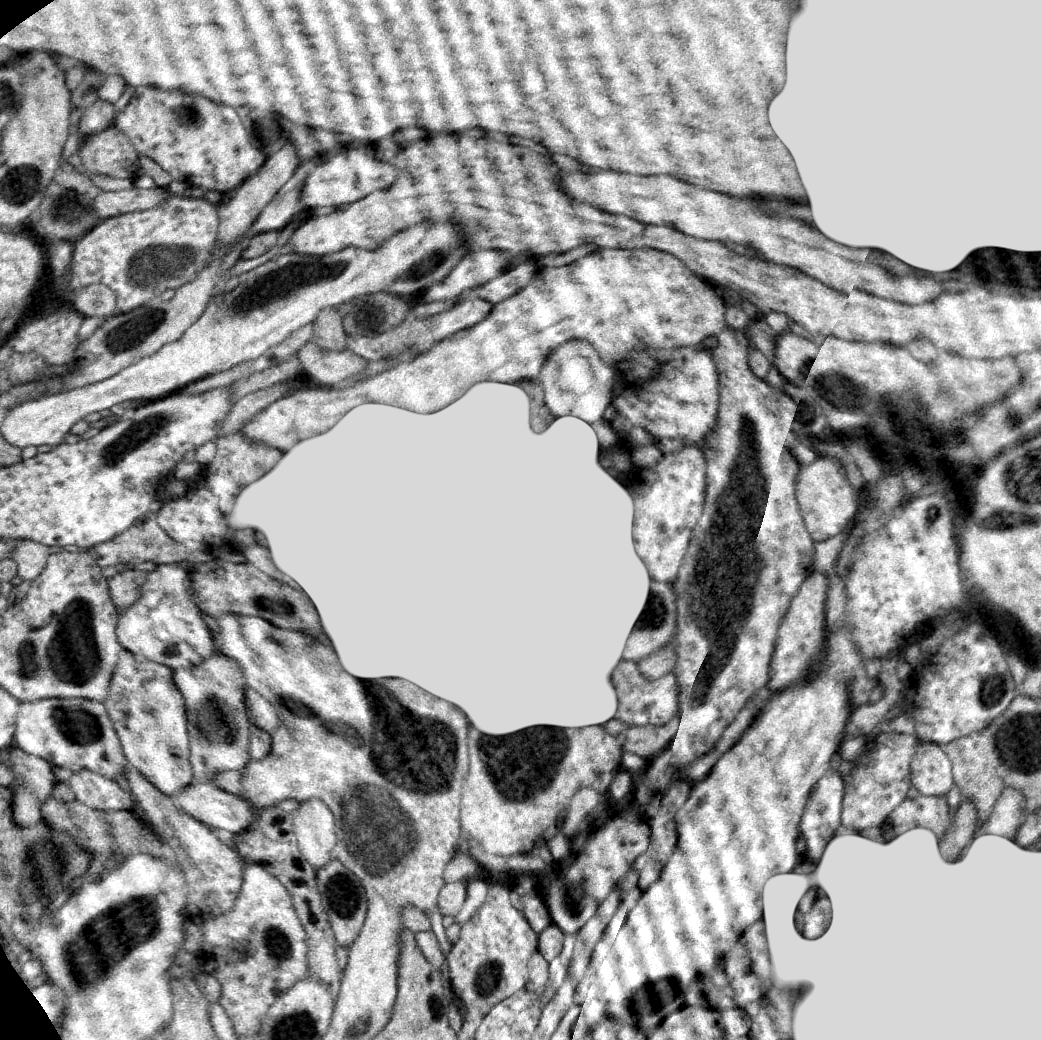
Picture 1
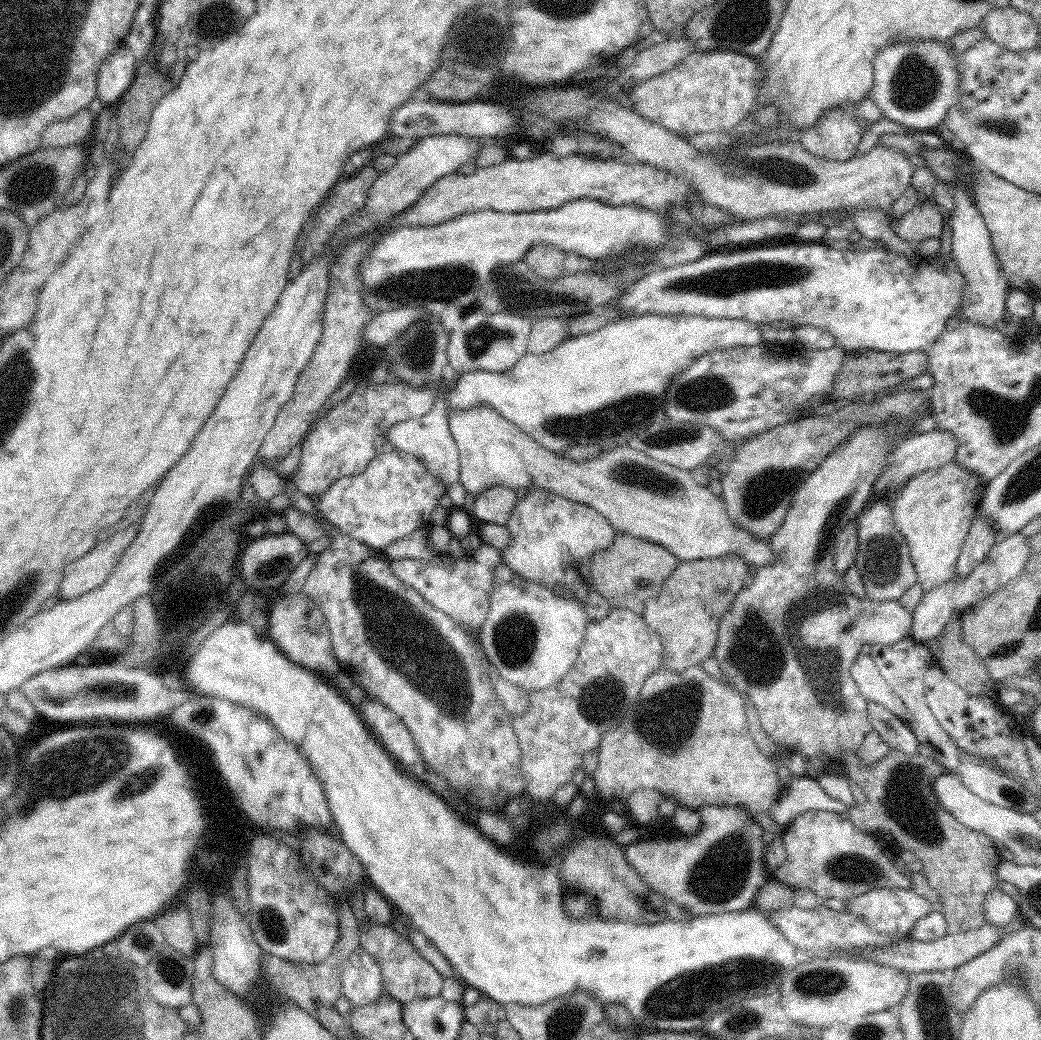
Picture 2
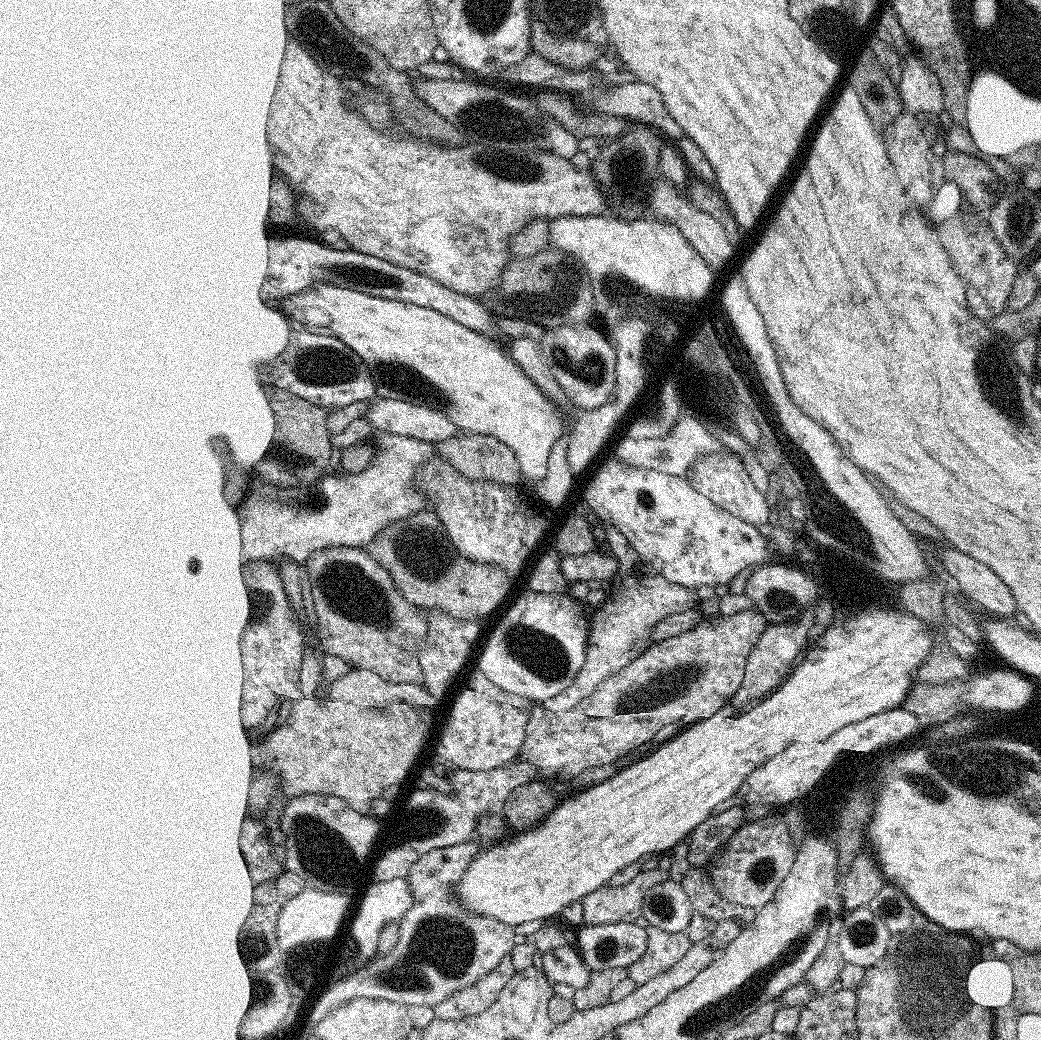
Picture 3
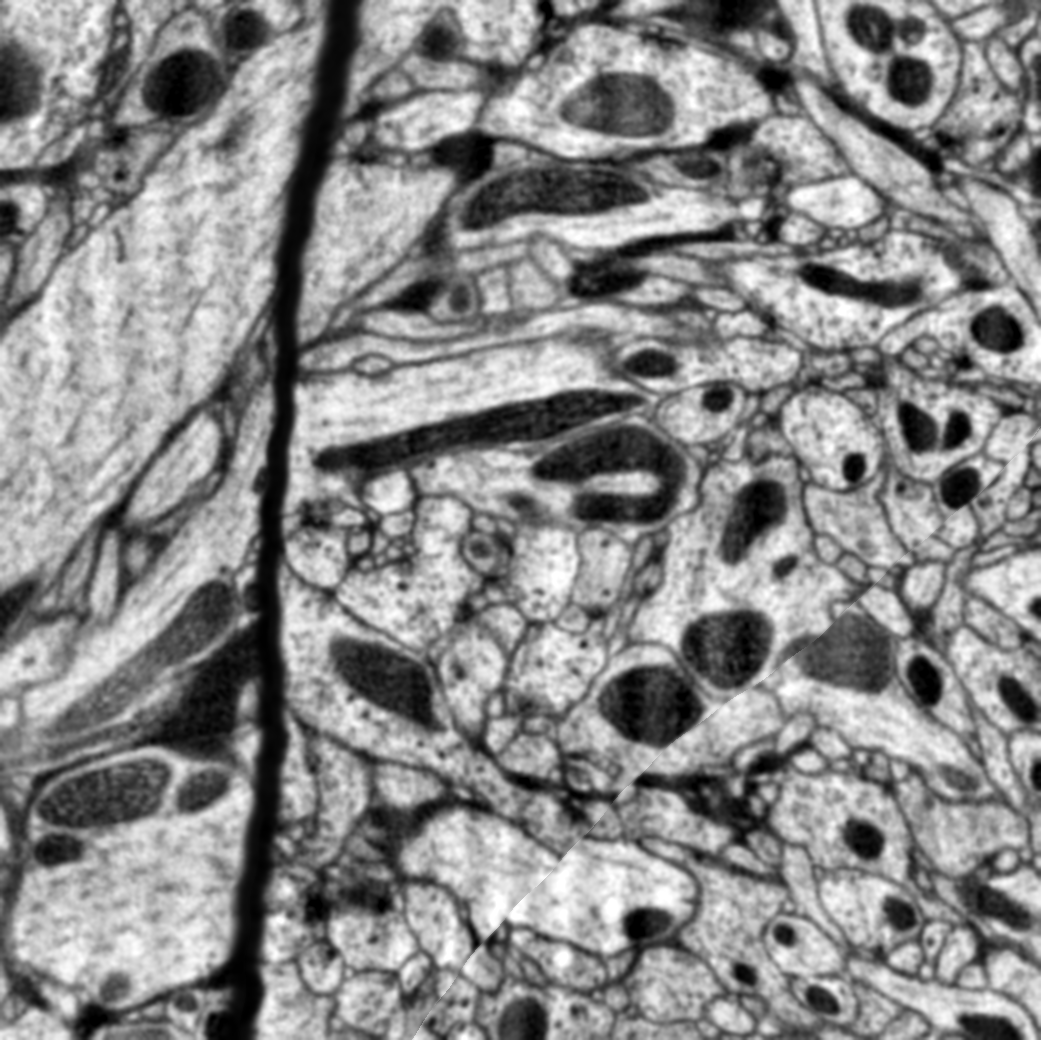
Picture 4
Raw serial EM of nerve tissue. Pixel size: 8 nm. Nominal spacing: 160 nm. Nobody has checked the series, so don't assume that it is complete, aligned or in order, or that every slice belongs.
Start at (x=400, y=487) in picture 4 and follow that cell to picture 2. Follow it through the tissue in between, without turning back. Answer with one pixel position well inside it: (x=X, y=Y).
(x=431, y=439)

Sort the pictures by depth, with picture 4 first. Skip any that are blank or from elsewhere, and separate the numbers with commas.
4, 1, 2, 3

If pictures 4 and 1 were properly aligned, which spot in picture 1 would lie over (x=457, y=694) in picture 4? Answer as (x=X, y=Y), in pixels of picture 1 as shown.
(x=676, y=640)

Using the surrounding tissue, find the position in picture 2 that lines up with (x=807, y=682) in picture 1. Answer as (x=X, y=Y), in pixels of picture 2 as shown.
(x=398, y=804)

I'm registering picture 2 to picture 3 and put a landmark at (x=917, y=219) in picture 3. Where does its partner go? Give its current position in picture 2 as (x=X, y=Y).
(x=107, y=220)

